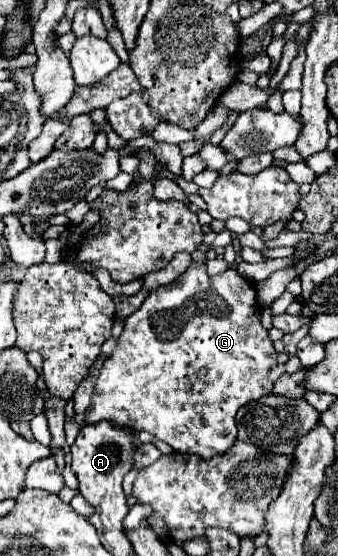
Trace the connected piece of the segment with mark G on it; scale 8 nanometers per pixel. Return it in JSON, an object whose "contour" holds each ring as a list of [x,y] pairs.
{"contour":[[[193,261],[187,267],[187,271],[177,281],[173,281],[171,285],[165,285],[165,287],[159,287],[159,289],[151,291],[149,297],[143,301],[143,305],[125,319],[125,329],[123,329],[123,333],[119,337],[117,349],[103,363],[101,373],[99,373],[99,377],[95,381],[95,391],[91,395],[91,409],[87,411],[85,423],[97,423],[97,421],[103,421],[103,419],[117,421],[117,427],[133,429],[133,431],[147,431],[147,433],[155,435],[157,439],[165,441],[167,445],[171,445],[177,453],[195,453],[195,455],[199,455],[203,459],[215,457],[217,453],[227,453],[237,441],[235,415],[237,415],[239,407],[249,403],[249,401],[255,401],[255,399],[259,399],[263,395],[269,395],[271,389],[273,389],[273,383],[267,379],[267,373],[277,363],[275,361],[275,349],[273,349],[273,341],[267,335],[267,329],[261,325],[259,313],[261,313],[261,305],[257,303],[255,283],[251,283],[249,279],[239,275],[235,269],[227,269],[225,273],[219,273],[219,275],[211,277],[207,273],[205,263],[195,263]]]}

